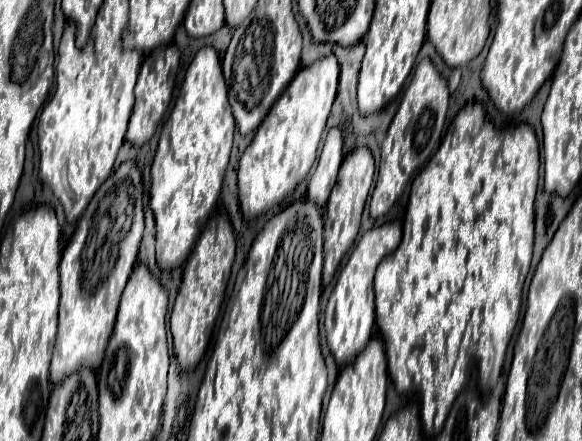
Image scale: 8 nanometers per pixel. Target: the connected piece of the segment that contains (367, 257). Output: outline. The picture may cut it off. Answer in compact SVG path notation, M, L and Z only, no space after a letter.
M385 223L381 227L375 227L367 231L359 243L355 245L349 261L345 263L343 271L339 273L339 279L335 283L335 289L331 293L331 299L327 303L325 311L325 333L327 333L327 343L337 359L339 365L351 363L359 351L369 343L373 323L375 323L375 305L373 305L373 275L377 265L381 263L383 257L393 253L399 243L401 243L401 233L403 227L401 223Z

